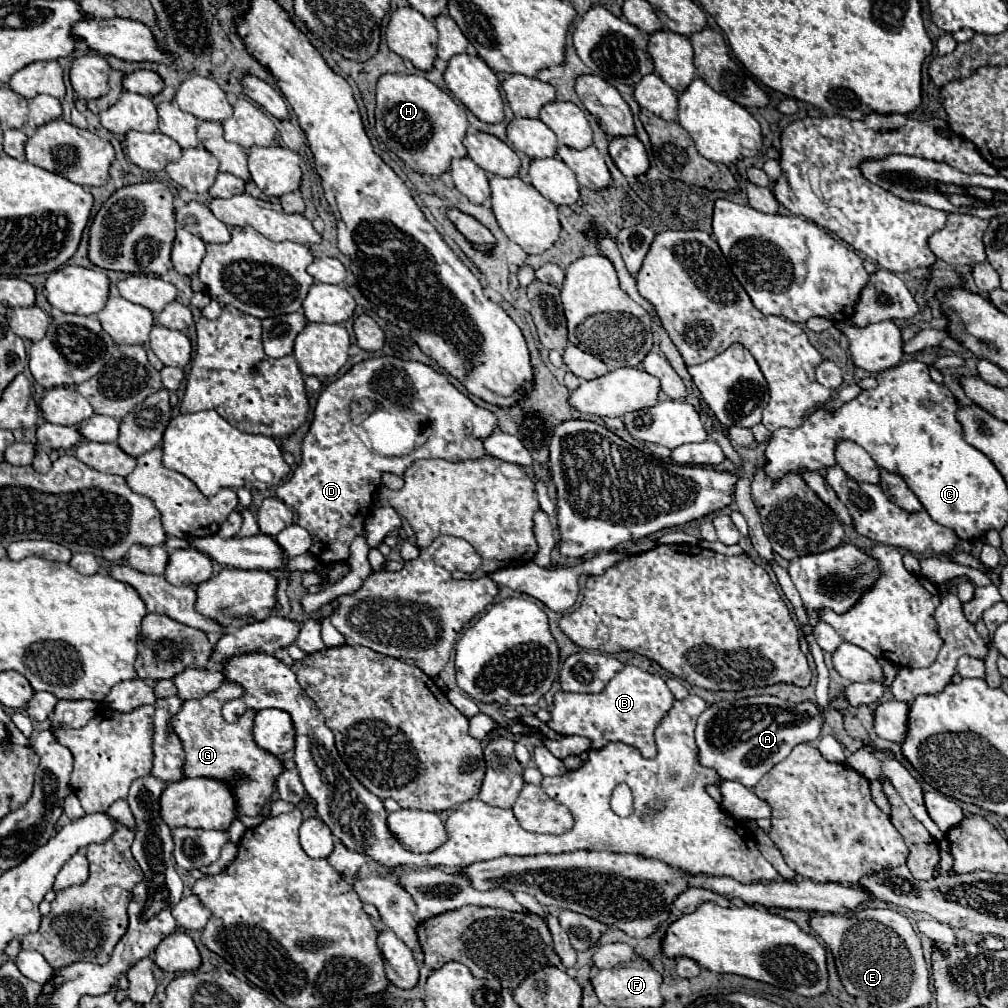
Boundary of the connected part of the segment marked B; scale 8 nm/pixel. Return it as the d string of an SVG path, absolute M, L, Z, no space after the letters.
M627 664L617 672L611 682L599 694L571 694L559 690L553 700L551 720L547 722L557 734L577 734L591 740L591 750L601 750L611 742L623 742L635 746L643 756L651 758L657 754L653 732L661 716L671 708L673 694L665 680L653 676L633 664Z

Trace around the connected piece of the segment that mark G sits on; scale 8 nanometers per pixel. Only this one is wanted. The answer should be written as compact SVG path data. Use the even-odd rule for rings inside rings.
M223 682L219 690L207 694L201 700L185 700L179 714L171 718L171 726L185 750L185 776L187 778L213 778L229 784L235 800L237 814L243 816L259 816L275 792L275 778L279 778L279 770L283 770L281 758L267 754L267 750L255 746L251 726L255 718L255 710L247 710L239 722L225 722L221 716L221 708L225 702L239 698L243 694L243 686L237 682Z

